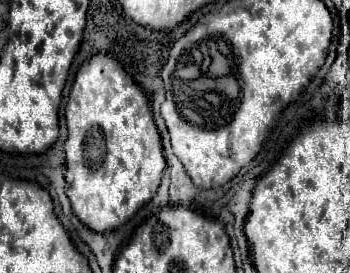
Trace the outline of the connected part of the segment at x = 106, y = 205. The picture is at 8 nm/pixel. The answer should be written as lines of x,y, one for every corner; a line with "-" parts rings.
99,52
95,56
91,56
75,74
75,80
73,80
73,88
71,88
71,96
69,96
69,102
67,102
67,108
65,108
65,120
67,120
67,130
69,130
69,136
67,136
67,142
65,142
65,154
67,154
67,160
65,160
65,166
67,166
67,196
71,200
71,206
73,206
73,212
75,216
85,224
89,226
91,230
95,232
109,232
109,230
115,230
117,226
125,224
143,204
147,204
157,188
159,188
159,182
161,182
161,174
163,174
163,168
165,168
165,160
163,160
163,148
161,148
161,136
159,136
159,130
155,126
155,120
153,120
153,112
149,108
149,100
143,92
143,88
125,72
125,66
123,62
113,56
111,52

